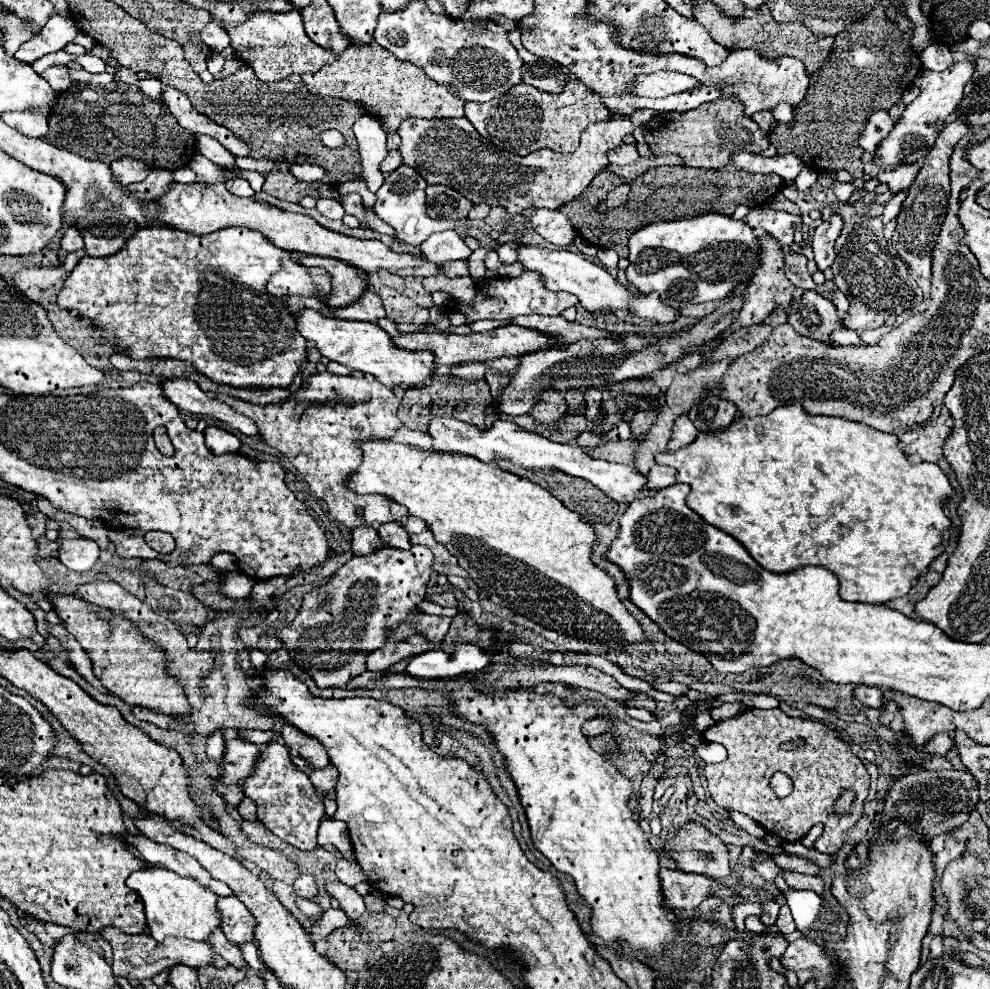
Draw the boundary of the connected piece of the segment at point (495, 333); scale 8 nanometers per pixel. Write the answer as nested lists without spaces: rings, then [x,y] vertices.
[[[516,324],[510,326],[502,326],[496,328],[492,332],[474,332],[474,334],[454,334],[454,332],[446,332],[446,334],[428,334],[428,332],[414,332],[414,334],[402,334],[398,338],[394,338],[394,344],[398,348],[404,350],[428,350],[434,354],[434,364],[462,364],[462,362],[486,362],[486,360],[496,360],[502,356],[522,356],[522,354],[530,354],[536,350],[546,350],[556,346],[556,340],[536,332],[536,330],[528,330]]]

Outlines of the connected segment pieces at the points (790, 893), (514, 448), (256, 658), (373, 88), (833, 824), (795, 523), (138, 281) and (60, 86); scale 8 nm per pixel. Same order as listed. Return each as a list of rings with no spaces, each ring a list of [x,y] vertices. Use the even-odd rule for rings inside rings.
[[[781,876],[775,879],[775,886],[786,896],[798,930],[810,934],[814,928],[814,920],[818,916],[818,908],[822,904],[820,896],[816,896],[816,892],[812,890],[790,890]]]
[[[432,418],[430,422],[430,436],[434,438],[434,448],[438,452],[454,452],[454,454],[468,454],[478,458],[480,462],[492,462],[492,460],[510,460],[522,468],[556,468],[564,474],[578,476],[588,480],[592,486],[602,490],[606,496],[620,504],[630,504],[634,498],[654,496],[656,490],[644,490],[646,476],[638,474],[632,466],[614,464],[606,460],[592,458],[578,446],[570,444],[556,444],[540,434],[526,432],[518,424],[510,420],[498,420],[490,430],[478,430],[472,424],[454,420],[454,418]]]
[[[246,646],[246,650],[250,652],[250,662],[252,662],[252,666],[254,666],[256,670],[264,670],[268,656],[266,656],[262,650],[258,650],[258,648],[252,648],[252,646]]]
[[[352,44],[332,64],[314,74],[302,76],[308,90],[316,96],[344,98],[362,104],[364,114],[382,122],[384,132],[394,132],[404,118],[460,118],[464,116],[464,100],[448,92],[448,88],[430,80],[422,68],[396,60],[388,50],[372,44]]]
[[[780,708],[774,710],[746,710],[738,716],[712,724],[702,738],[706,742],[722,744],[728,750],[728,758],[720,764],[704,764],[704,776],[712,800],[724,810],[738,810],[758,822],[768,834],[778,836],[784,842],[802,840],[808,830],[822,822],[826,832],[816,840],[814,848],[822,854],[834,854],[844,844],[846,830],[852,828],[862,816],[862,804],[868,794],[870,776],[850,746],[842,742],[826,724],[806,718],[790,718]],[[784,744],[794,748],[786,750]],[[774,772],[786,772],[794,782],[794,792],[788,798],[778,798],[770,792],[770,776]],[[814,782],[826,782],[826,788],[816,788]],[[852,790],[856,794],[850,814],[836,814],[834,802],[842,792]],[[822,802],[822,808],[816,804]]]
[[[798,404],[790,406],[778,406],[768,416],[756,416],[756,418],[738,418],[724,430],[712,430],[712,432],[698,432],[696,440],[680,450],[666,450],[656,454],[656,464],[672,466],[676,468],[676,482],[688,484],[690,494],[686,498],[686,504],[702,516],[704,522],[724,530],[726,534],[734,536],[748,554],[766,570],[772,572],[792,572],[802,566],[824,566],[830,572],[836,574],[840,582],[840,596],[848,602],[868,602],[868,604],[884,604],[892,598],[906,596],[912,588],[912,582],[924,572],[930,562],[946,550],[944,540],[950,536],[950,520],[944,514],[944,500],[950,498],[952,486],[944,472],[936,464],[918,462],[912,464],[904,452],[898,448],[898,438],[894,434],[884,434],[880,430],[874,430],[860,422],[848,422],[844,418],[830,418],[830,416],[812,416],[804,412]]]
[[[148,226],[148,228],[140,228],[128,242],[126,246],[108,258],[90,258],[84,256],[76,268],[70,272],[70,276],[64,282],[64,288],[58,294],[58,304],[62,308],[68,310],[78,310],[78,314],[82,318],[90,318],[96,326],[96,340],[102,342],[110,342],[112,348],[122,348],[126,350],[132,358],[136,360],[144,360],[144,358],[176,358],[176,360],[186,360],[192,362],[198,372],[202,372],[204,376],[220,382],[220,384],[228,384],[228,386],[256,386],[256,388],[288,388],[294,380],[294,376],[300,372],[300,364],[306,362],[306,340],[300,336],[300,332],[296,330],[296,320],[292,318],[292,314],[288,312],[288,308],[284,306],[284,298],[286,296],[328,296],[330,292],[330,276],[324,268],[306,268],[302,264],[298,264],[290,252],[276,248],[274,244],[270,244],[260,232],[256,230],[248,230],[248,228],[222,228],[218,232],[206,234],[206,236],[194,236],[188,232],[178,232],[174,228],[164,228],[164,226]]]
[[[50,66],[50,68],[46,68],[40,76],[42,76],[56,92],[64,92],[64,90],[72,84],[66,66]]]

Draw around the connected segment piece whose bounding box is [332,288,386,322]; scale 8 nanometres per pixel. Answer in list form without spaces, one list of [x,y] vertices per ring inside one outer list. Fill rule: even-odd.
[[[370,288],[364,290],[364,296],[360,296],[360,300],[356,300],[356,304],[348,304],[348,308],[332,310],[332,314],[342,320],[362,320],[362,322],[376,322],[386,316],[382,298],[376,292],[372,292]]]

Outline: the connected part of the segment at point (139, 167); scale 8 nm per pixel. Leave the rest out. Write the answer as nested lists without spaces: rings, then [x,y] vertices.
[[[118,158],[110,164],[110,170],[112,170],[112,176],[116,182],[120,182],[122,186],[128,186],[132,182],[142,182],[150,168],[144,164],[144,162],[138,162],[138,160],[132,160],[132,158]]]

